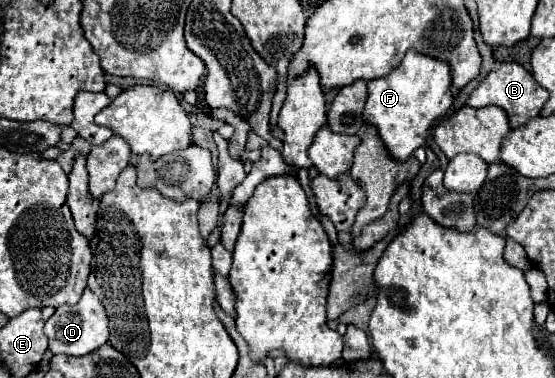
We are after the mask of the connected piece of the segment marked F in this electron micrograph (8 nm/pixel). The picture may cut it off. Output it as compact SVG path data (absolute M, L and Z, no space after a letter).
M414 50L406 52L404 60L398 68L394 68L388 76L376 78L368 82L368 100L364 106L364 122L372 124L386 146L386 152L404 162L414 154L416 148L424 146L428 132L436 122L440 122L448 110L452 108L454 96L450 92L452 72L446 62L428 58Z

